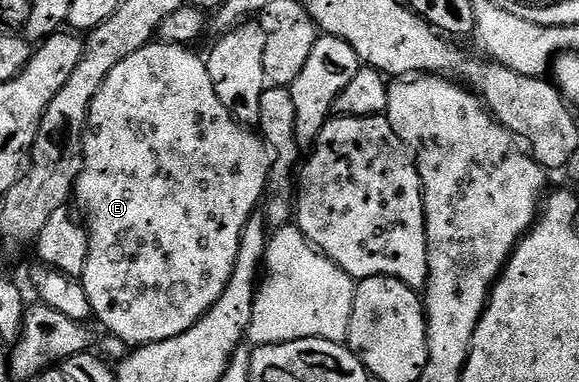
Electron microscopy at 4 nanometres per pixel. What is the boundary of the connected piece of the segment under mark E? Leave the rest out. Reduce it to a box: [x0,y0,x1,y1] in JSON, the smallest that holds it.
[73,40,273,347]

